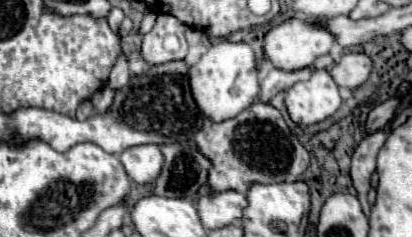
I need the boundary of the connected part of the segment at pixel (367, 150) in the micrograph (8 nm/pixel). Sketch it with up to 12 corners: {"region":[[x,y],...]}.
{"region":[[384,131],[366,135],[350,165],[352,187],[370,213],[366,193],[376,169],[376,155],[386,141]]}

